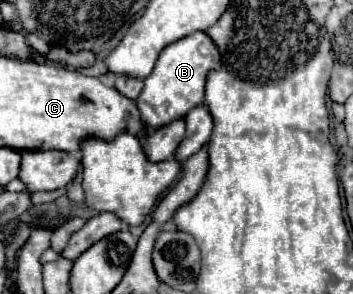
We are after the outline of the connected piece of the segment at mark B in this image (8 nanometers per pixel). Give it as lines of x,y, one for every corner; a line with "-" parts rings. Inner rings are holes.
194,32
170,46
166,46
152,70
144,80
144,88
136,98
140,118
148,130
162,128
178,118
184,118
192,108
204,104
204,84
206,74
220,66
220,54
214,42
204,32

